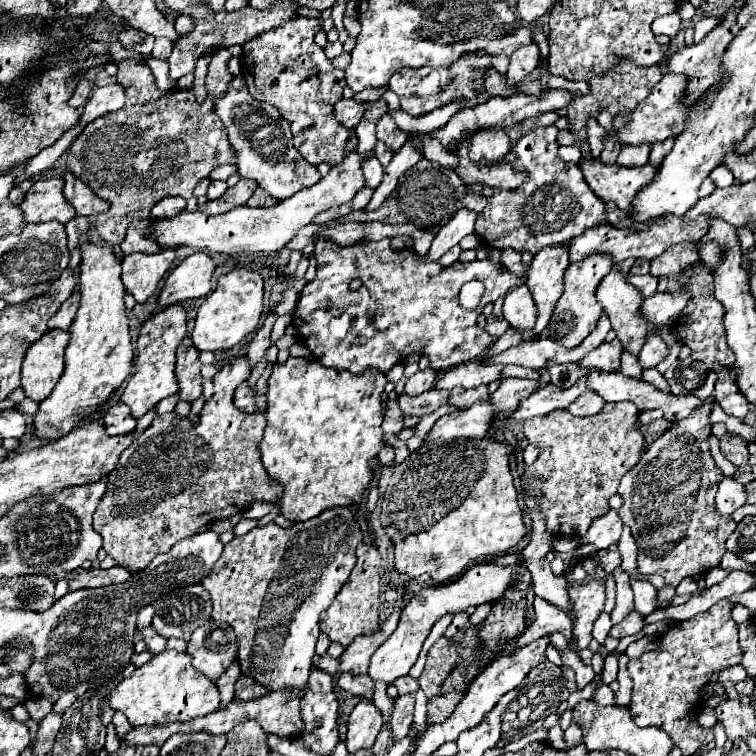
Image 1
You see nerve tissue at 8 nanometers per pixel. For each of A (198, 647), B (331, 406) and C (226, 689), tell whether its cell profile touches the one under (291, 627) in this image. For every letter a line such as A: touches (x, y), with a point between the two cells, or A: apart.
A: touches (231, 628)
B: touches (324, 510)
C: touches (238, 664)

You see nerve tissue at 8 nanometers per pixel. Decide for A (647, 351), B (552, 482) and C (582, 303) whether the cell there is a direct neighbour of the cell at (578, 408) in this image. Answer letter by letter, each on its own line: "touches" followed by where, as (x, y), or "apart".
A: apart
B: touches (587, 415)
C: apart

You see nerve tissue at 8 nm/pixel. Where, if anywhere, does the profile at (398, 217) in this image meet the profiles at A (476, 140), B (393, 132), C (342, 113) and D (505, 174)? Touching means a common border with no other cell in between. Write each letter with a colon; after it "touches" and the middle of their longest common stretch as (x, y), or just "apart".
A: apart
B: apart
C: apart
D: touches (459, 177)

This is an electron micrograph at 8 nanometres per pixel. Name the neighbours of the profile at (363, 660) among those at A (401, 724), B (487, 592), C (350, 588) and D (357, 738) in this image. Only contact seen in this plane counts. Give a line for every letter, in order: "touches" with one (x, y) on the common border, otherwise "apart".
A: apart
B: touches (385, 641)
C: touches (364, 635)
D: apart

